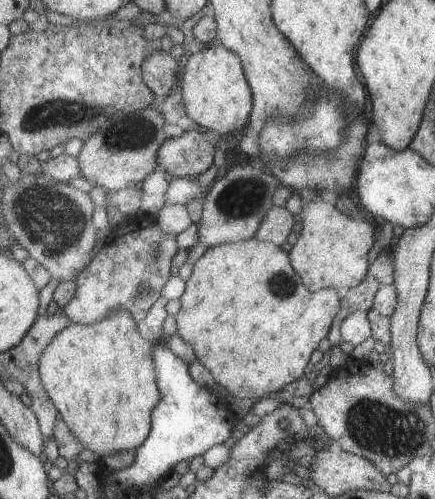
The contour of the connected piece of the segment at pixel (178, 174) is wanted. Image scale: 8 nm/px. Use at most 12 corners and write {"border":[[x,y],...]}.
{"border":[[200,130],[168,138],[159,168],[174,178],[196,177],[215,162]]}

